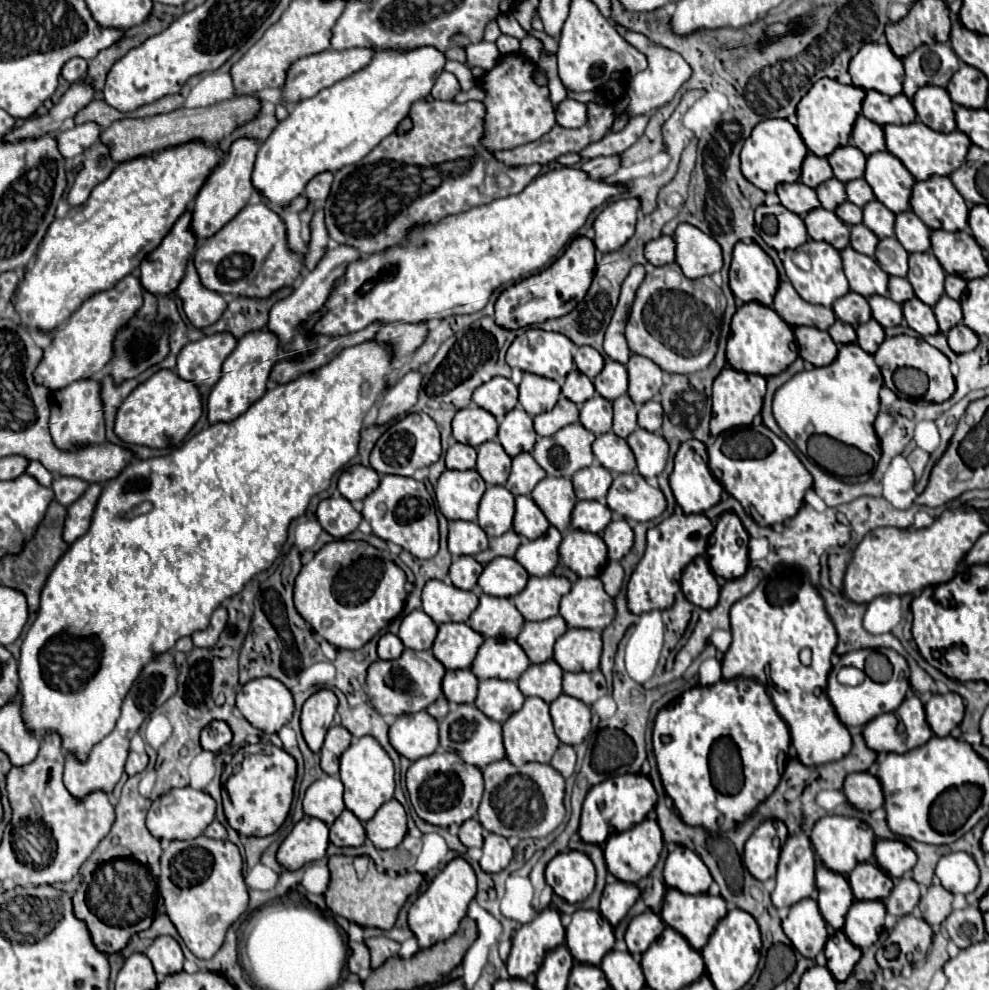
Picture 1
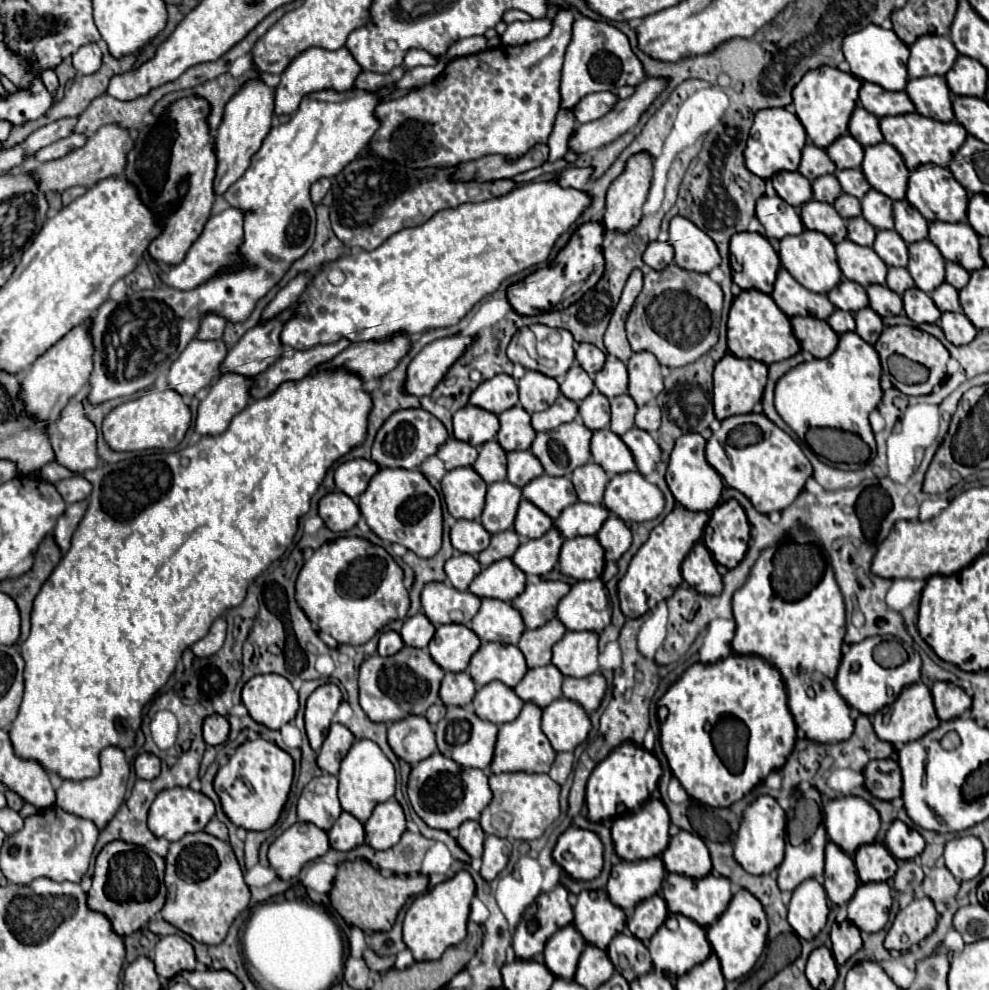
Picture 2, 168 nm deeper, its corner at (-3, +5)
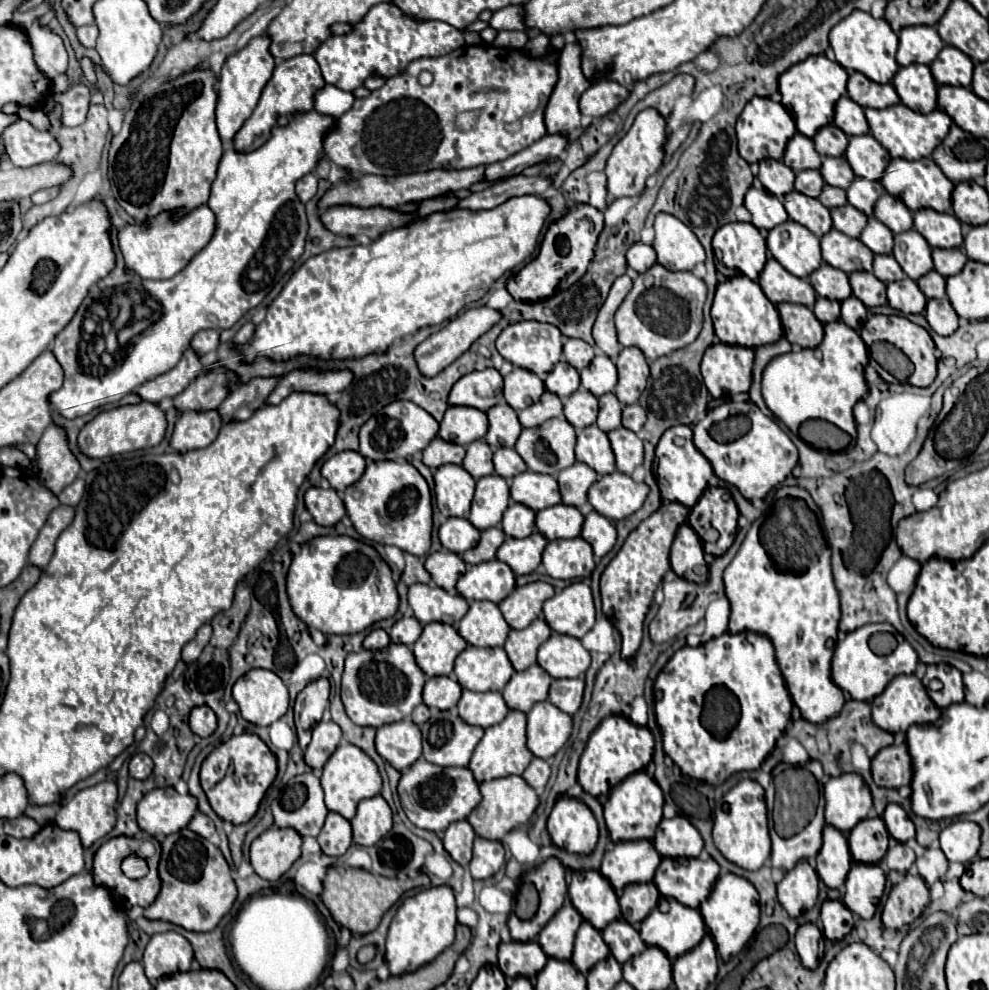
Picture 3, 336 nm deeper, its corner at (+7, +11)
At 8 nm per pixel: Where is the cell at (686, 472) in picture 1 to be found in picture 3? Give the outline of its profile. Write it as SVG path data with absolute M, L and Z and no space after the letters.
M677 425L677 427L667 429L663 433L657 449L655 449L655 457L659 461L657 475L663 477L663 481L659 481L659 489L661 489L663 499L667 499L667 501L679 501L685 507L693 507L699 501L699 497L703 495L703 491L707 489L709 479L713 477L713 467L699 453L699 449L695 449L691 427Z

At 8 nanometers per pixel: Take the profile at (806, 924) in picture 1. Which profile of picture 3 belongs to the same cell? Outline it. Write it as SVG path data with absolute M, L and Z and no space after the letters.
M801 861L795 865L795 869L787 871L783 881L777 885L777 899L789 913L789 917L797 919L815 905L817 891L819 891L817 871L807 861Z

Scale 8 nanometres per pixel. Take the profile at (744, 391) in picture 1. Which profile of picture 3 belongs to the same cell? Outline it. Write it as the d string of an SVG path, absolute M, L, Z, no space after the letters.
M715 343L701 361L704 384L713 399L733 397L751 387L753 349Z

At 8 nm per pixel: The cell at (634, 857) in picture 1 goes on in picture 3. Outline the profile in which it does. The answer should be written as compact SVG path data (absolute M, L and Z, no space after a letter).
M645 771L629 775L619 785L613 787L605 803L605 823L609 829L611 841L619 843L619 841L653 839L655 829L661 821L661 809L663 809L663 793L659 785L653 779L649 779Z

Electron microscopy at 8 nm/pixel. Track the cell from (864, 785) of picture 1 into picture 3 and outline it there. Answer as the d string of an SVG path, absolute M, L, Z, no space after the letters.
M901 743L899 747L889 745L887 749L881 749L871 759L871 775L879 787L899 789L903 785L909 785L911 759L907 753L907 745Z

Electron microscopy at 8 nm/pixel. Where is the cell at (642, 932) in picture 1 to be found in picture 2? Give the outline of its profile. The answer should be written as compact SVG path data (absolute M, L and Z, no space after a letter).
M653 895L635 905L633 917L627 921L627 927L641 941L649 941L657 931L657 927L661 927L667 917L669 917L669 909L665 899L659 895Z

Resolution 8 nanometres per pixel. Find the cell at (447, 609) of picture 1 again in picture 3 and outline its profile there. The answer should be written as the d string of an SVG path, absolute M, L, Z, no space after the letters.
M415 583L409 589L409 605L421 623L449 623L457 625L467 613L469 603L461 595L451 595L437 585Z

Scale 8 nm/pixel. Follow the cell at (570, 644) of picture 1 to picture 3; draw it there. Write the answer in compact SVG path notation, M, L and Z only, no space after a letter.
M553 633L539 647L537 663L555 679L581 677L587 671L591 657L579 639L571 635Z

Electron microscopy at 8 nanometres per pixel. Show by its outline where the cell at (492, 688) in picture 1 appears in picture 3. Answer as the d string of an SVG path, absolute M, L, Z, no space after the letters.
M465 689L457 707L459 707L459 715L465 723L477 725L483 729L497 725L509 713L509 707L503 701L503 695L499 691L479 693L479 691Z

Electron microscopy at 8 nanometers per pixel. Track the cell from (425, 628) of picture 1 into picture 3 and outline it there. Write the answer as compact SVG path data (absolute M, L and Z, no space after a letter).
M403 617L393 625L389 635L391 635L393 643L403 643L403 645L411 647L419 639L421 631L423 631L423 627L415 617Z

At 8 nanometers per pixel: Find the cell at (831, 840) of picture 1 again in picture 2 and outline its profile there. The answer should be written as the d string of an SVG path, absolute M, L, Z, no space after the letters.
M855 795L831 799L823 807L825 829L833 843L837 843L847 853L855 853L857 847L873 843L879 833L879 813L877 809Z

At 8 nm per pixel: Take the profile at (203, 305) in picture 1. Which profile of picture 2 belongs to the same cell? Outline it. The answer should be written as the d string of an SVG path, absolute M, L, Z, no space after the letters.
M205 315L205 319L201 321L197 339L217 341L217 339L223 339L223 331L225 331L225 321L219 315Z

